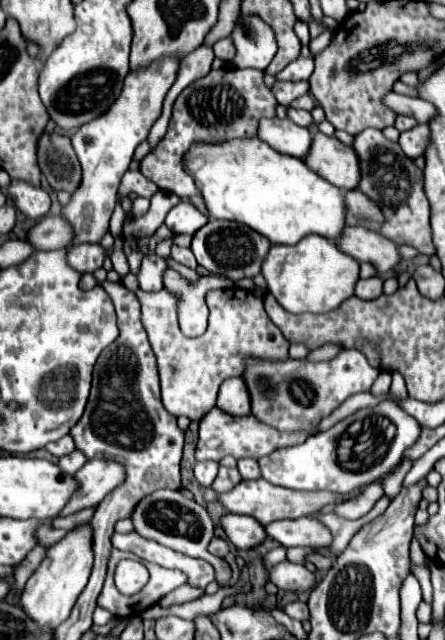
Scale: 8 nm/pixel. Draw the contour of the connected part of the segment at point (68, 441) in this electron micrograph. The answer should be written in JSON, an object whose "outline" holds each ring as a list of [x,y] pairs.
{"outline":[[[66,434],[66,436],[62,436],[60,440],[50,442],[50,444],[46,446],[46,450],[48,450],[50,454],[54,454],[56,458],[62,458],[62,456],[70,454],[74,448],[76,448],[76,446],[74,446],[74,440],[72,440],[72,436],[70,436],[70,434]]]}

